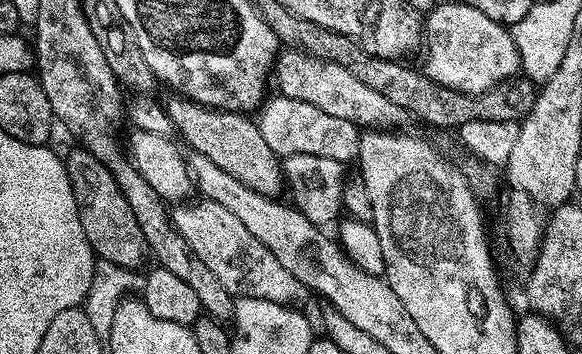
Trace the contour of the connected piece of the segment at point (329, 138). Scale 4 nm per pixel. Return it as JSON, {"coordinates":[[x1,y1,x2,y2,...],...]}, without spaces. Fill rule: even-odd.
{"coordinates":[[280,95,272,97,262,104,255,120,267,147,271,147,271,151,278,157,284,159,291,155,323,155,342,163,352,162,356,158,361,133,353,122,338,119,336,115,327,115,327,111,319,111,319,107,299,99]]}

